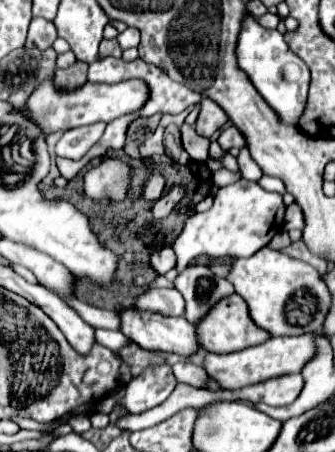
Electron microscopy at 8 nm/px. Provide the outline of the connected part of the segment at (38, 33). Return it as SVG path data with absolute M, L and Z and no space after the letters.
M33 19L29 25L29 37L27 37L25 47L43 51L43 49L49 49L55 39L57 39L57 31L55 31L55 25L51 21Z

